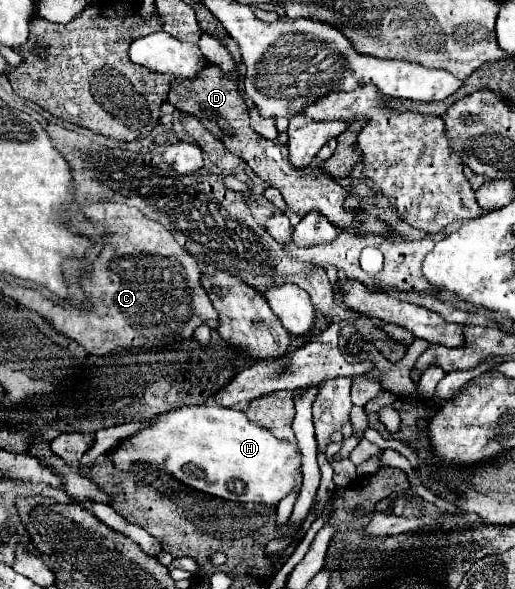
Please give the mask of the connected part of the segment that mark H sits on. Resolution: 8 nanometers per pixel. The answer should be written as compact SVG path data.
M184 406L164 416L158 416L154 424L146 430L140 430L126 438L118 450L114 450L114 464L124 468L134 468L134 462L148 462L156 464L156 468L164 468L164 472L176 476L180 482L206 492L210 496L218 496L232 502L254 502L266 506L278 506L278 502L290 494L300 494L302 478L300 478L300 464L302 454L294 444L288 440L276 438L268 428L250 422L244 412L236 408L224 406Z

